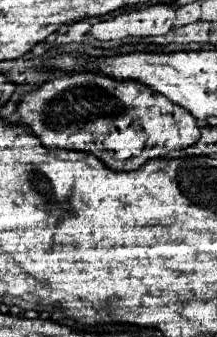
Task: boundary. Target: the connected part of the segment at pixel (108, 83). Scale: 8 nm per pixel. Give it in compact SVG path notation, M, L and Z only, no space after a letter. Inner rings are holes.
M93 72L63 74L53 80L49 78L41 88L21 96L17 112L17 124L27 126L33 134L37 134L37 138L41 138L41 144L49 148L57 148L57 118L61 118L61 126L65 126L65 138L69 138L67 150L89 152L111 170L135 170L155 156L159 158L165 152L193 146L201 136L197 120L185 108L169 102L163 94L157 94L139 82L117 82L109 76ZM137 124L149 136L143 152L137 158L129 158L125 162L115 160L113 154L105 150L103 138L115 128Z

